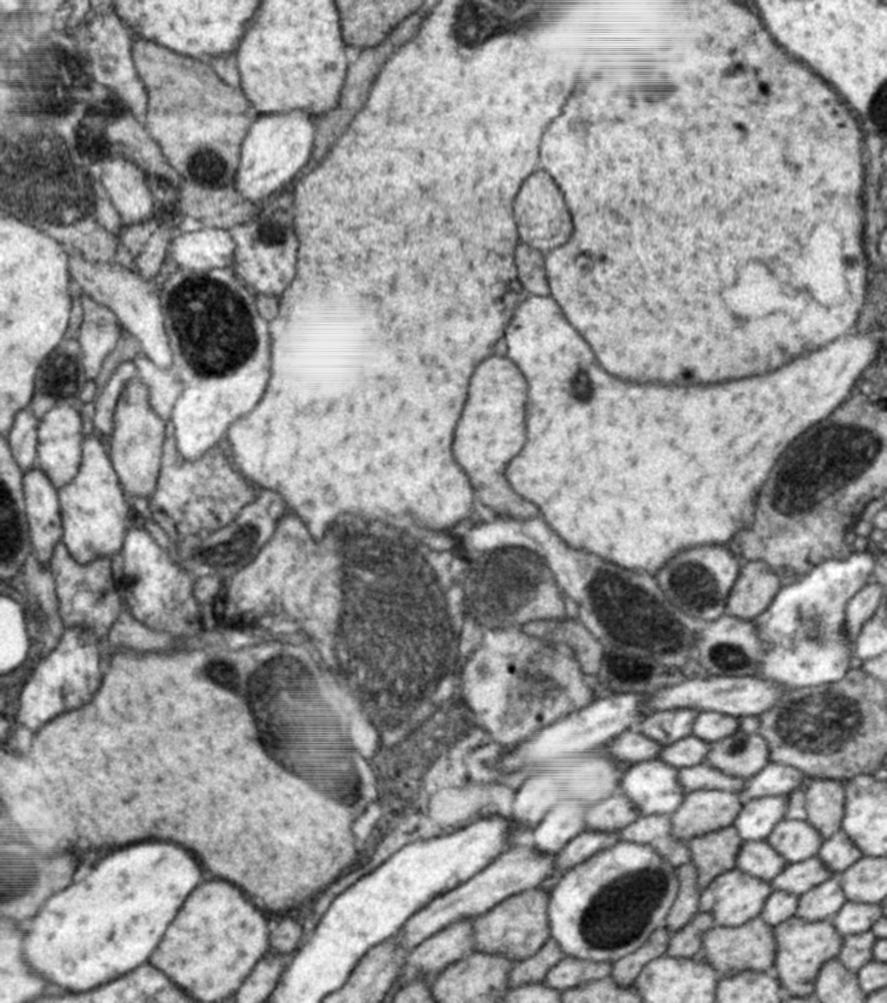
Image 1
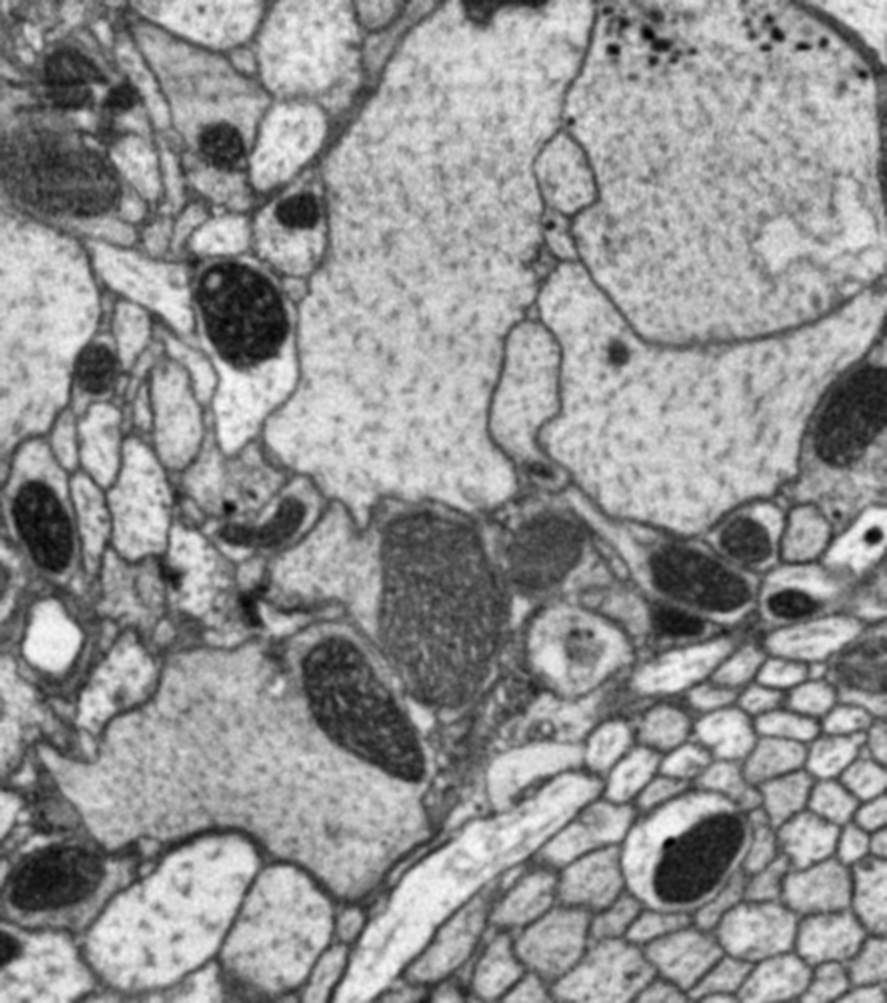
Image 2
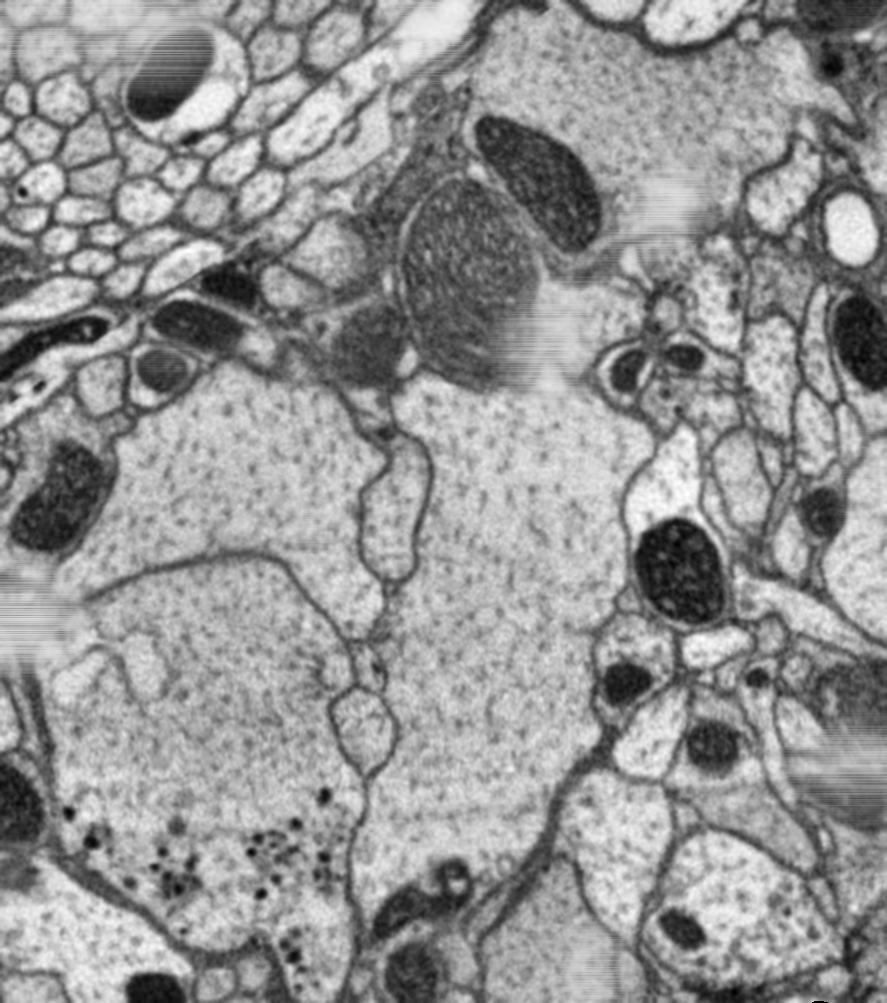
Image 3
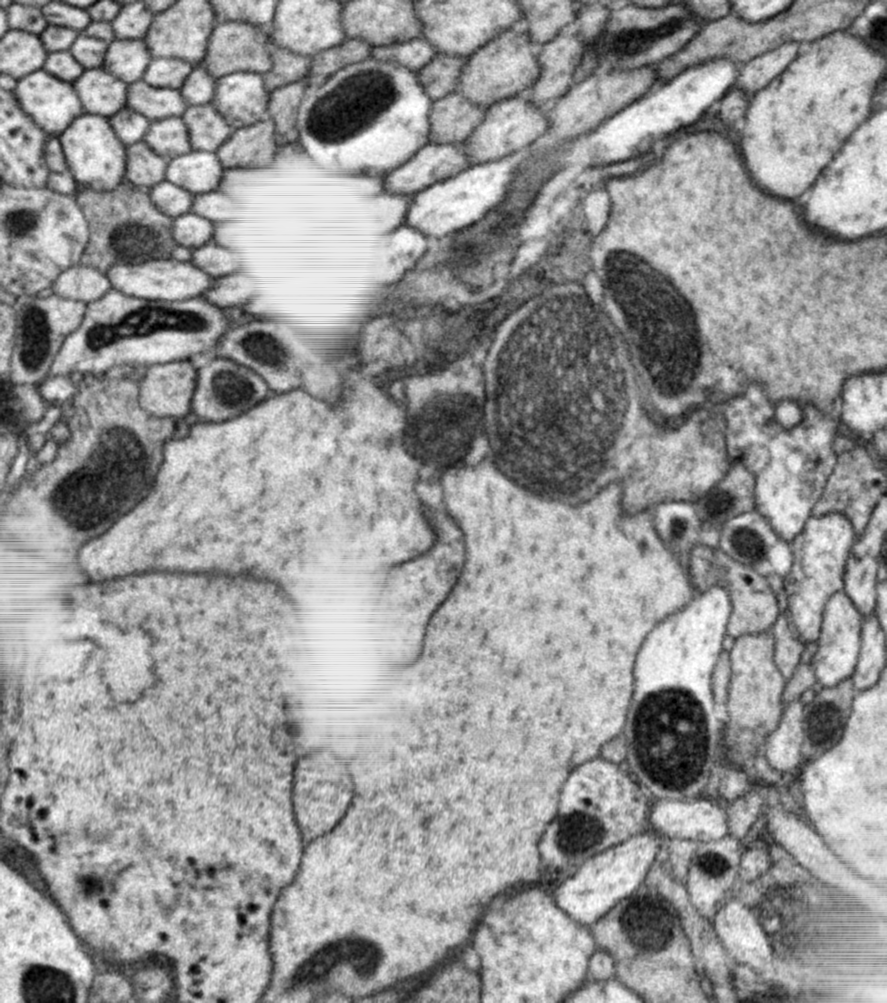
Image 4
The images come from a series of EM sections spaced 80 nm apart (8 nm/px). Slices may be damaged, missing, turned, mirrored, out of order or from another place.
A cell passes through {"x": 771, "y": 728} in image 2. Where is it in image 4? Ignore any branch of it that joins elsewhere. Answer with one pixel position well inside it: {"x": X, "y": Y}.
{"x": 218, "y": 207}

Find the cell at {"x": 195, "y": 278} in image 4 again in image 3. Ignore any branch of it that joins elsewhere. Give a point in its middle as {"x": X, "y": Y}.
{"x": 57, "y": 295}

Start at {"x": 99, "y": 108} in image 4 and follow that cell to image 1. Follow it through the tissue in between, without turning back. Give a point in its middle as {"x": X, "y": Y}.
{"x": 870, "y": 880}

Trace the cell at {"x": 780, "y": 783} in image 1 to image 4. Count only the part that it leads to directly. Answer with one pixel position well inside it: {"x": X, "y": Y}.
{"x": 170, "y": 200}

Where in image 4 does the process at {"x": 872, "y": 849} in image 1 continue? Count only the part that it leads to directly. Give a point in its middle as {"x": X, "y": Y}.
{"x": 95, "y": 157}

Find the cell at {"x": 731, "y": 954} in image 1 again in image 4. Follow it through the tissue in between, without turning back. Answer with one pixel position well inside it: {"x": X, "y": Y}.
{"x": 232, "y": 45}

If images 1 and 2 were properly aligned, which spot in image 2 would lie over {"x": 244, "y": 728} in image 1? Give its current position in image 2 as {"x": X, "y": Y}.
{"x": 302, "y": 708}

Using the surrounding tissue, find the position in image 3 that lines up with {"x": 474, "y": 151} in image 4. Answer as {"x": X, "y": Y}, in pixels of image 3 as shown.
{"x": 296, "y": 85}

